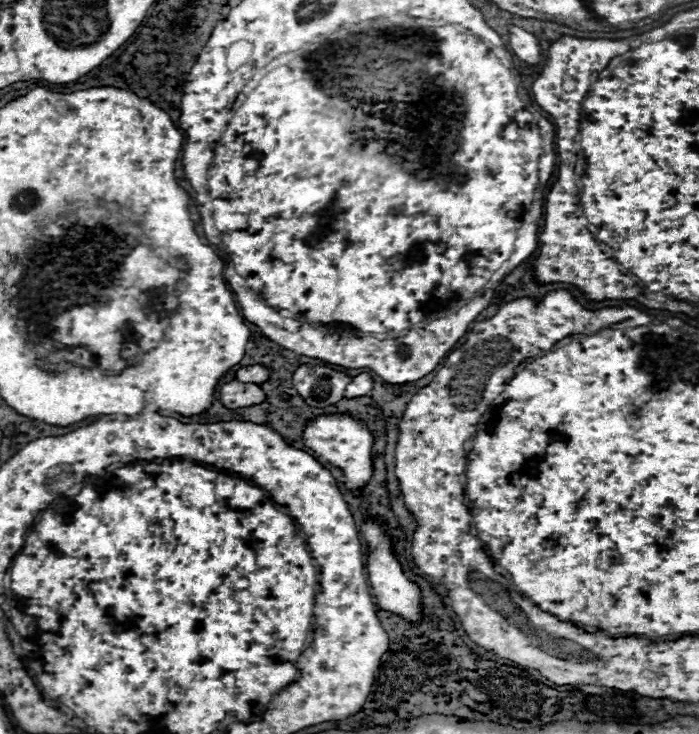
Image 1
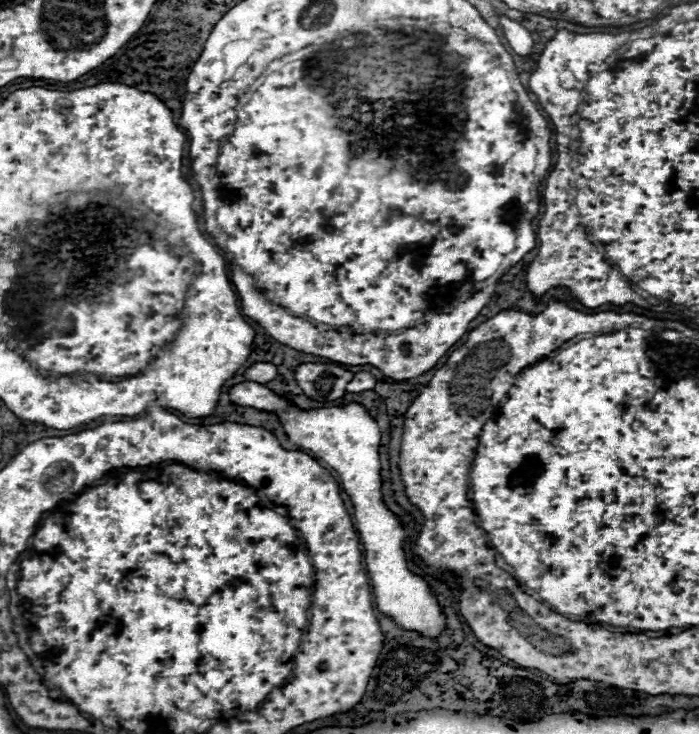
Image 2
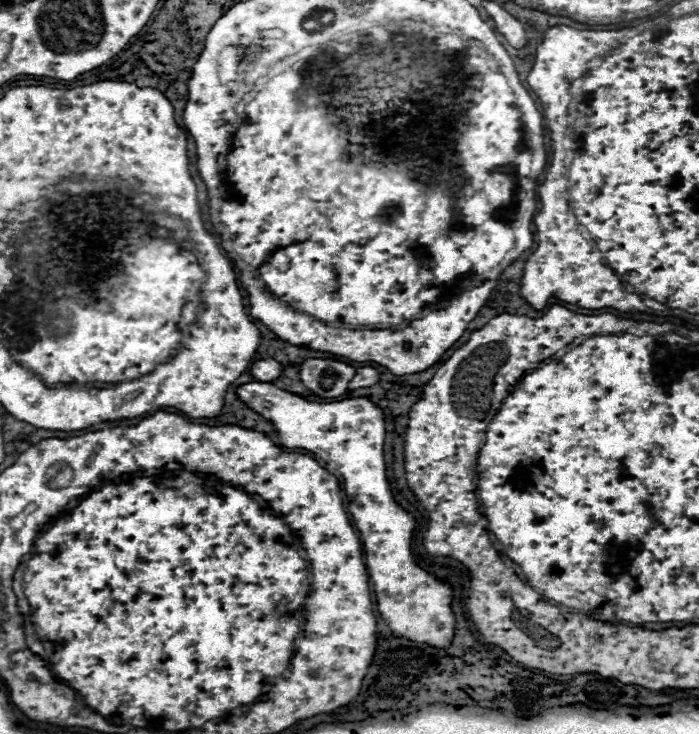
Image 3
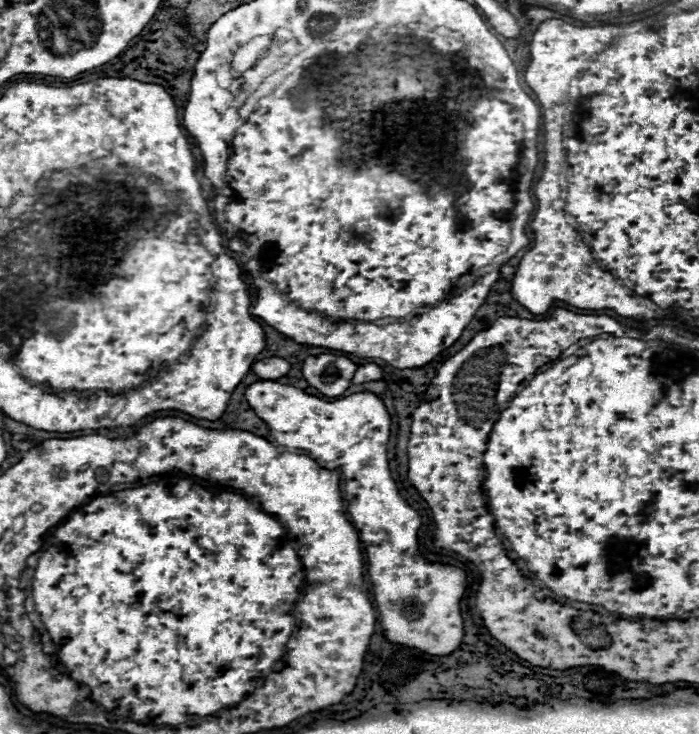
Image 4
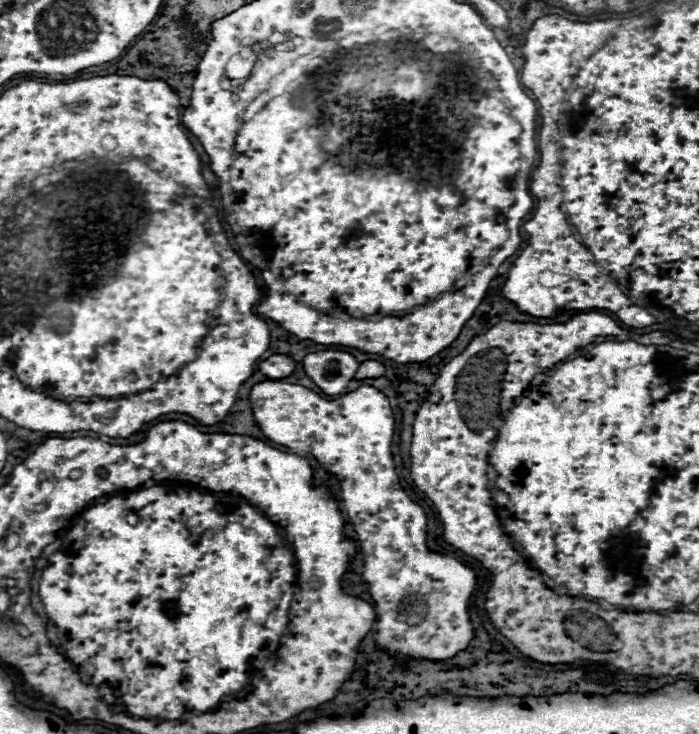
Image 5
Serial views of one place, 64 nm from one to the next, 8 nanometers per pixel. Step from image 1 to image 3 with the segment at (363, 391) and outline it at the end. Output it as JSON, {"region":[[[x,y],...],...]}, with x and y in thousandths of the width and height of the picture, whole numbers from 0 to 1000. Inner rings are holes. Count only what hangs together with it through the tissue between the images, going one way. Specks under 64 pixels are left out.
{"region":[[[524,499],[524,501],[515,501],[509,507],[509,512],[504,515],[504,520],[498,523],[498,531],[526,529],[526,526],[535,526],[535,523],[541,523],[541,507],[538,507],[538,501]]]}

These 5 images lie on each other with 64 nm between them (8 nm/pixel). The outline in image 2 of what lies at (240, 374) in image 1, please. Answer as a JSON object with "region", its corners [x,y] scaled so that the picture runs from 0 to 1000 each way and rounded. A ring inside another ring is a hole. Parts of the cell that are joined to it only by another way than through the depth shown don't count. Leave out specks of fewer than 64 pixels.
{"region":[[[366,493],[358,501],[349,504],[349,515],[358,520],[369,520],[369,523],[381,523],[386,518],[395,515],[395,499],[386,493]]]}

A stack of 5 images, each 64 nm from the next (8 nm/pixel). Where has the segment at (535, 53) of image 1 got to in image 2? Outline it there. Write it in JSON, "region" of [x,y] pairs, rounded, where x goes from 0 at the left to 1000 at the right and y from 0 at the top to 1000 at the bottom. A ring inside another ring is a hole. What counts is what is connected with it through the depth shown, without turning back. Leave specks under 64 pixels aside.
{"region":[[[718,25],[715,33],[718,33],[721,49],[724,49],[727,60],[732,63],[732,68],[741,76],[758,76],[761,74],[761,63],[764,63],[764,54],[761,54],[758,44],[750,35],[744,35],[741,30],[730,27],[730,25]]]}

